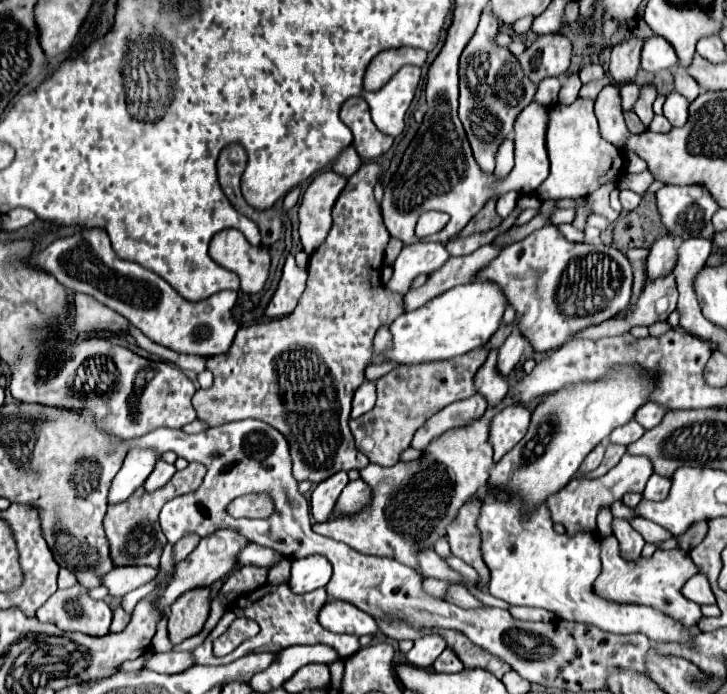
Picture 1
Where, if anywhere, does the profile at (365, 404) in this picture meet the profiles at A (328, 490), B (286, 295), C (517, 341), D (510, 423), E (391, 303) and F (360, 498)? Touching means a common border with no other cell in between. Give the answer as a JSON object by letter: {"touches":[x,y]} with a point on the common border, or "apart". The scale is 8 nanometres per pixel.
{"A":"apart","B":"apart","C":"apart","D":"apart","E":{"touches":[352,399]},"F":"apart"}

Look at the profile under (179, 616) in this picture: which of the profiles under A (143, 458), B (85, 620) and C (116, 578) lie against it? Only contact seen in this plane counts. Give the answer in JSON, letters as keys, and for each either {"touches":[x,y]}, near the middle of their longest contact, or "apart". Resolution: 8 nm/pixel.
{"A":"apart","B":"apart","C":"apart"}

